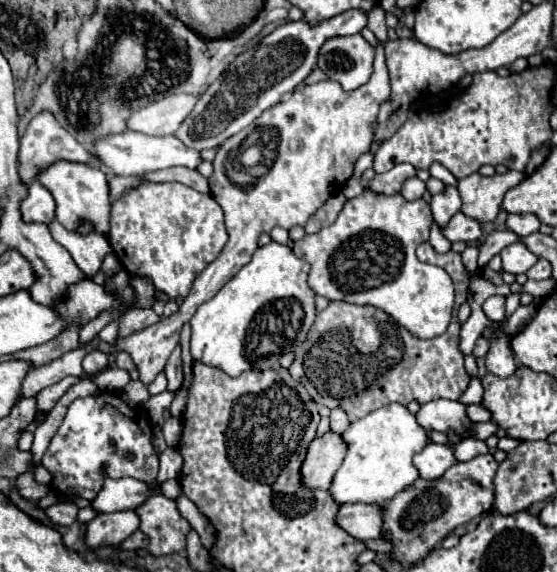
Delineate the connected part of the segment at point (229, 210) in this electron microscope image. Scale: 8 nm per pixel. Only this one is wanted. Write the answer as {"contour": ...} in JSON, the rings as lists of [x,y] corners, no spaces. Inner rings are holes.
{"contour":[[[379,41],[375,47],[375,71],[369,83],[365,83],[363,87],[343,91],[343,87],[331,79],[313,85],[301,85],[291,93],[289,99],[269,107],[269,111],[263,111],[261,117],[257,117],[251,125],[241,129],[237,135],[229,137],[219,147],[217,157],[213,159],[215,171],[209,177],[209,183],[213,199],[223,207],[229,241],[223,247],[221,255],[197,275],[189,295],[183,299],[177,313],[173,313],[171,317],[163,317],[159,323],[147,327],[145,331],[137,331],[125,339],[117,339],[115,347],[107,345],[101,339],[95,339],[77,351],[65,353],[61,359],[45,367],[35,367],[25,377],[21,397],[33,397],[37,391],[61,381],[67,375],[79,375],[83,371],[81,361],[85,353],[89,353],[95,347],[99,347],[103,353],[127,351],[139,369],[139,379],[145,385],[153,383],[157,373],[163,371],[171,351],[179,343],[183,325],[195,315],[197,307],[213,295],[217,295],[217,291],[243,265],[251,261],[261,231],[269,233],[277,225],[285,229],[291,229],[293,225],[305,225],[307,219],[331,197],[331,191],[339,191],[343,181],[347,181],[353,175],[353,167],[359,155],[371,149],[375,141],[379,109],[383,101],[387,101],[391,95],[389,69],[385,65],[383,47],[385,43]],[[251,145],[259,147],[261,161],[255,167],[243,167],[239,173],[233,171],[233,159],[237,159],[239,153]],[[259,171],[265,173],[259,175]]]}

